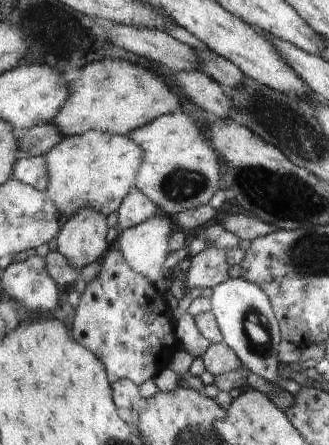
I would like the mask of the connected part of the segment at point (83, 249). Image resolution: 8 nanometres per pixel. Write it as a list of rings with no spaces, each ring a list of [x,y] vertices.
[[[86,207],[68,219],[61,230],[58,250],[82,270],[106,254],[106,217],[101,210]]]

